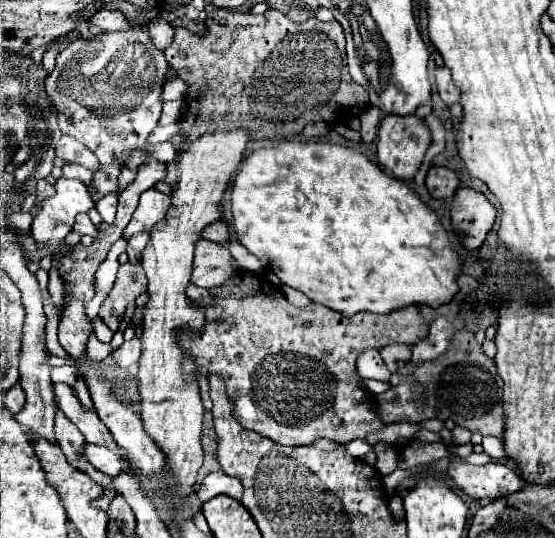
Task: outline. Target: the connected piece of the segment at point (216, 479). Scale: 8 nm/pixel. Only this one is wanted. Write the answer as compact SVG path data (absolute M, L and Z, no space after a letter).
M211 472L205 476L197 496L201 498L201 502L207 502L219 494L225 494L225 496L231 496L235 500L241 500L243 496L243 486L241 486L241 480L239 478L233 478L233 476L227 476L225 472Z

